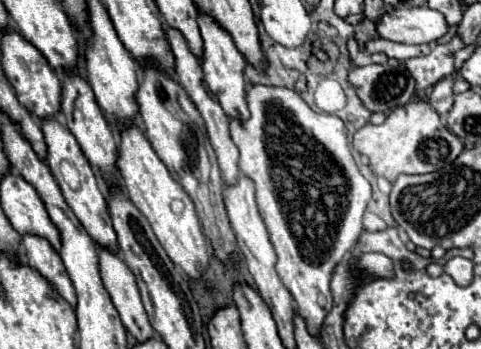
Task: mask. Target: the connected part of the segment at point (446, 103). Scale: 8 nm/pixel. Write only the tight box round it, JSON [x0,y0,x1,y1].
[428,78,454,116]

